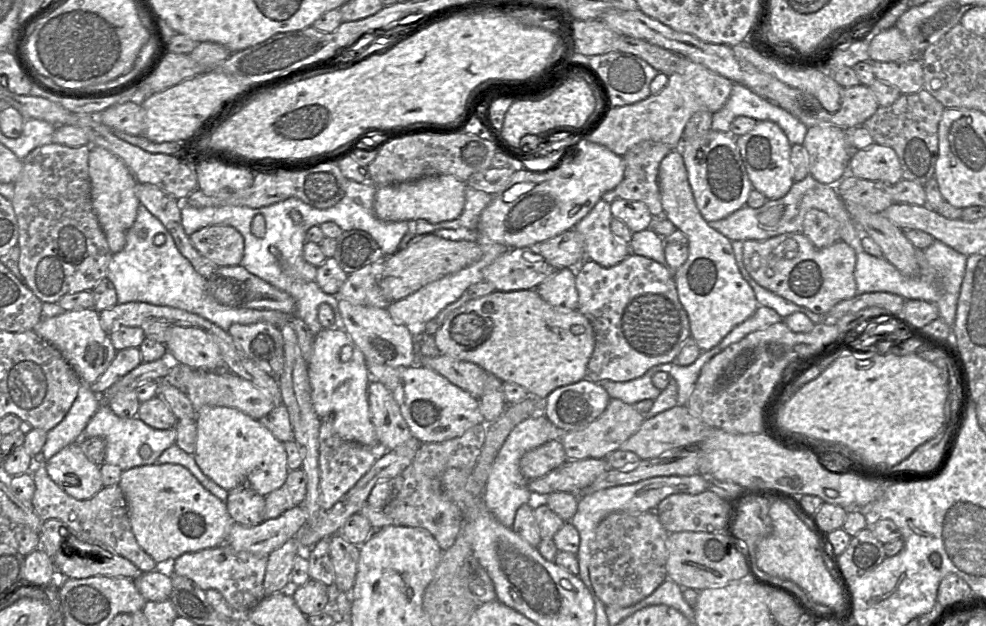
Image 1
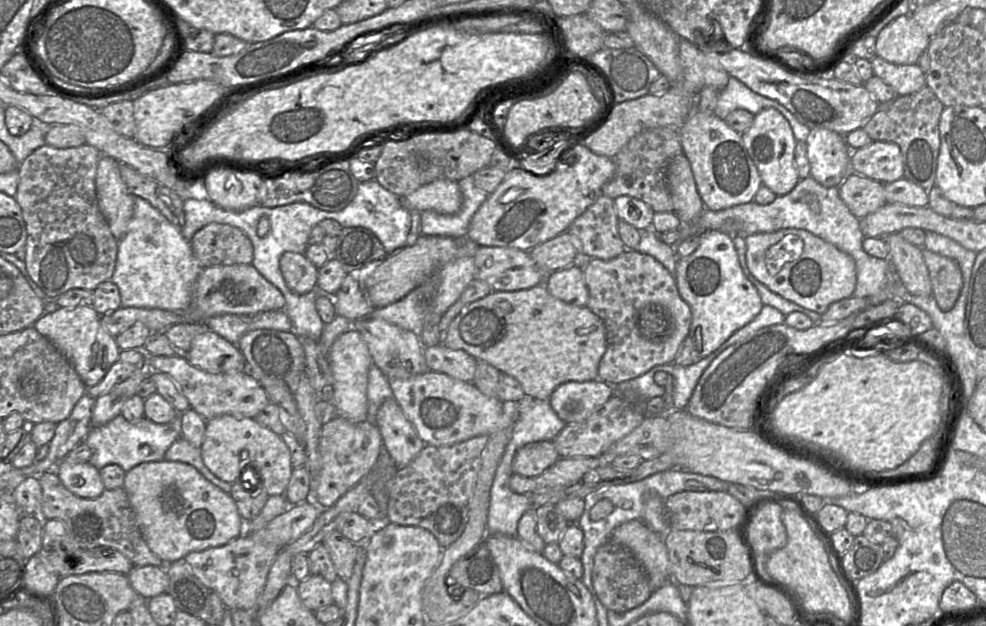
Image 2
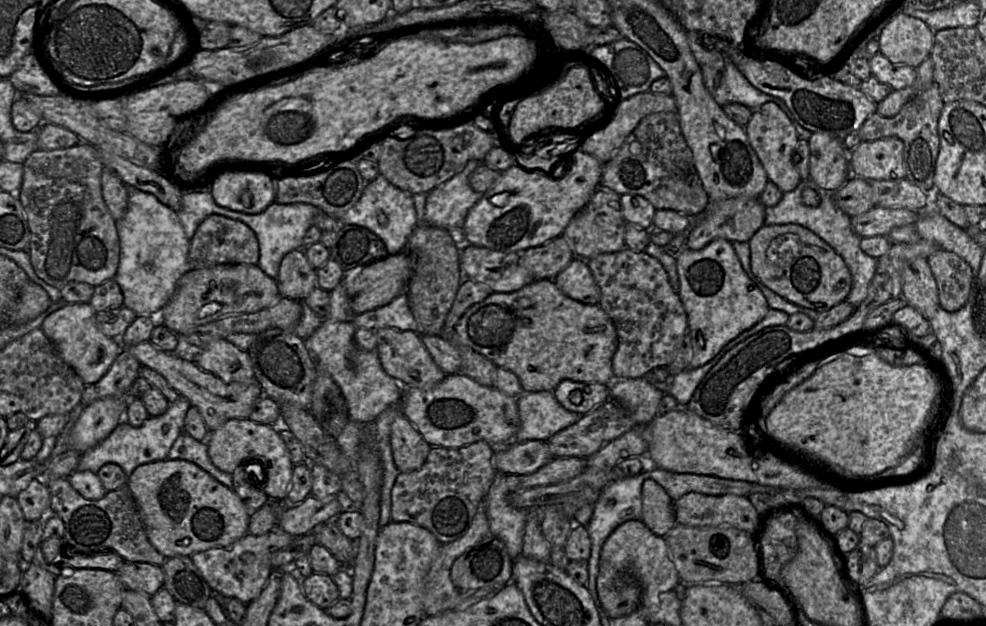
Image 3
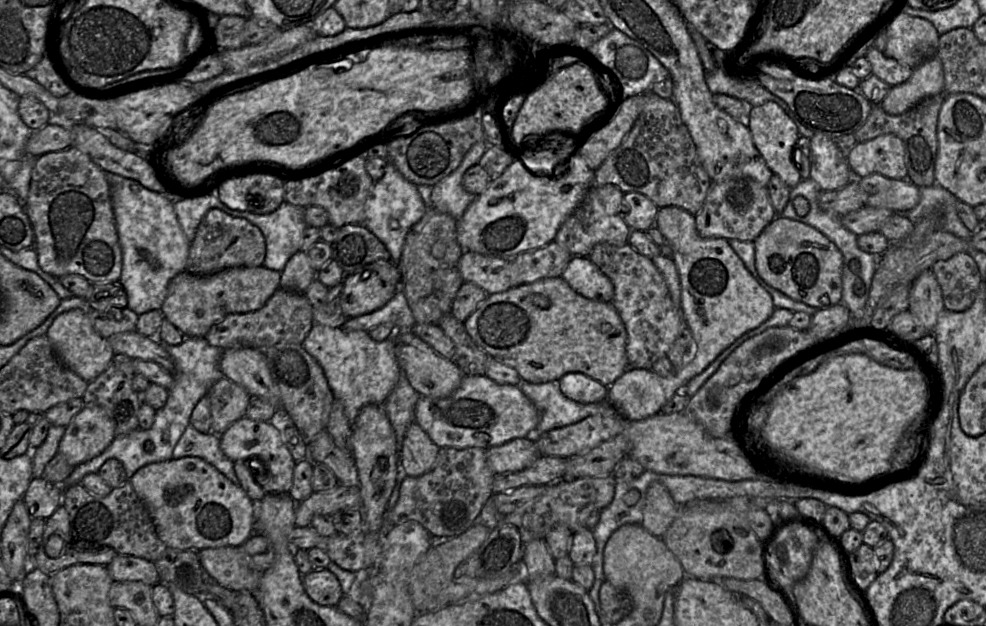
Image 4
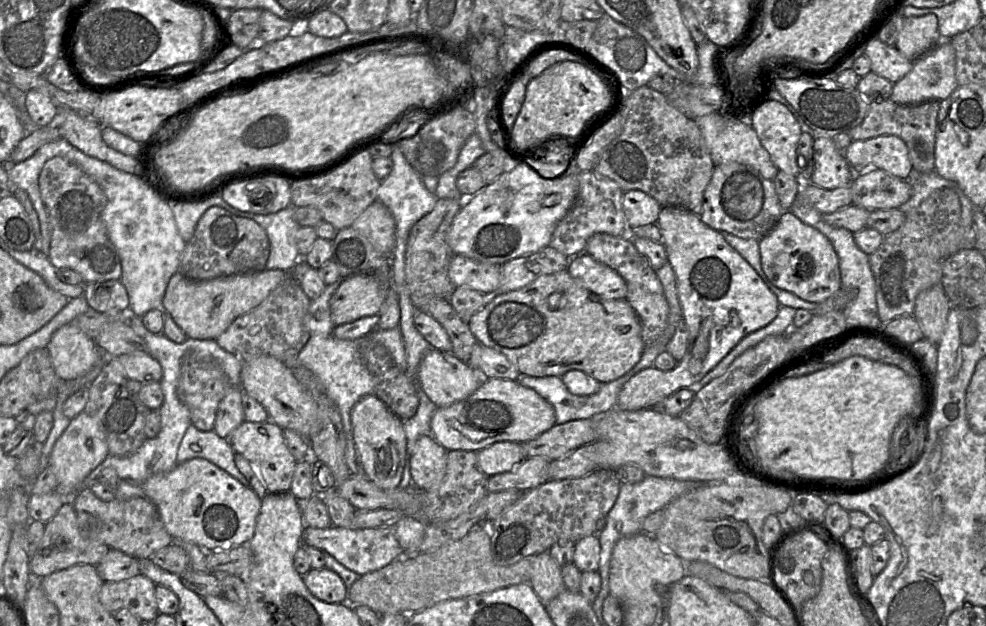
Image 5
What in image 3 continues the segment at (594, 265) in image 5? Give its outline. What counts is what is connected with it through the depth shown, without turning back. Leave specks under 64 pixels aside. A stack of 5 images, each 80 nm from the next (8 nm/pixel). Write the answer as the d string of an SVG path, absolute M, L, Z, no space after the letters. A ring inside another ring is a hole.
M572 259L553 280L566 296L583 304L599 303L601 291L586 263Z

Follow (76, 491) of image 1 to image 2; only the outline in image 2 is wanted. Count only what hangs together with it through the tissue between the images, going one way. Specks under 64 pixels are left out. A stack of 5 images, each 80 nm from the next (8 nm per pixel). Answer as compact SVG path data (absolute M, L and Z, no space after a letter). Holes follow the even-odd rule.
M62 460L55 467L55 472L63 485L81 498L94 499L106 489L99 470L88 463L69 463Z

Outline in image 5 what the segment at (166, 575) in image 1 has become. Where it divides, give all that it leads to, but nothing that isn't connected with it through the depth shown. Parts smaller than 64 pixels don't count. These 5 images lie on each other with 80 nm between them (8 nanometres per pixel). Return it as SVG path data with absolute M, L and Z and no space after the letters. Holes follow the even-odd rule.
M110 549L96 565L105 581L121 581L140 574L138 559L116 549Z

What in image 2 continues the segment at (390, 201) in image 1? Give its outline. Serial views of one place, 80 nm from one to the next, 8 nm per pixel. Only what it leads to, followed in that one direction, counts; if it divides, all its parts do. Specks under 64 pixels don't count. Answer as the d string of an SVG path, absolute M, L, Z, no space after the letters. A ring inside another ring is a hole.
M438 179L425 184L402 197L402 205L408 210L432 210L440 214L457 213L463 204L463 194L458 182Z

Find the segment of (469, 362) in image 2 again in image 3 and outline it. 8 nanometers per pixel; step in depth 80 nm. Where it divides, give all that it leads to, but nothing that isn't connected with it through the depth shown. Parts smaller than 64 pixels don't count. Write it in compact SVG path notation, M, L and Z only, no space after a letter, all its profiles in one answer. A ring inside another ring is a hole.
M425 334L420 336L433 360L446 375L460 373L460 352L448 337L445 335Z

